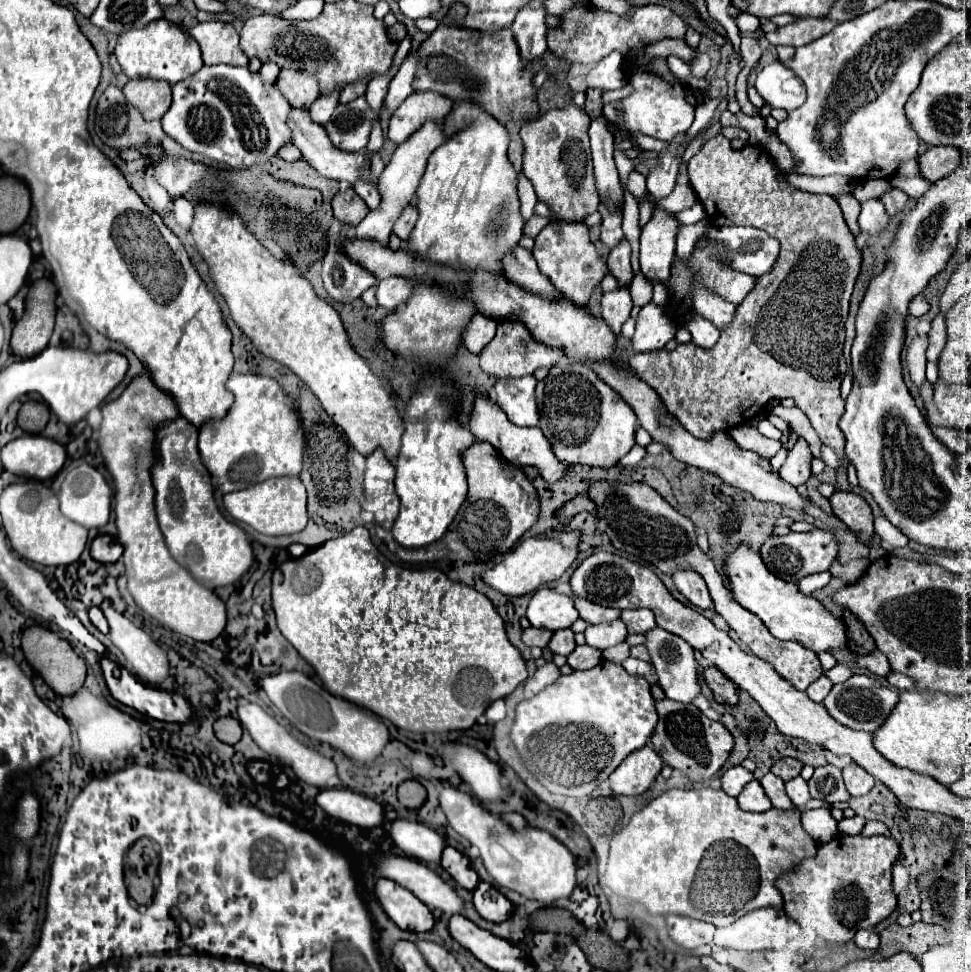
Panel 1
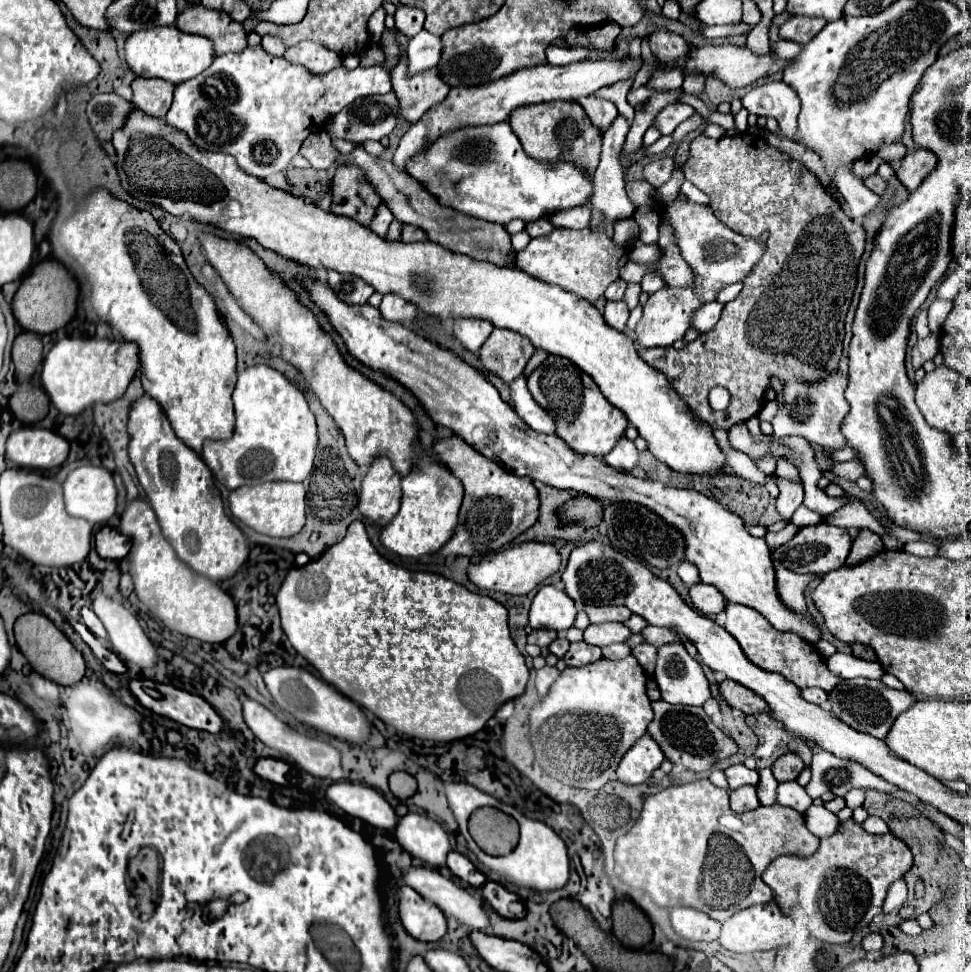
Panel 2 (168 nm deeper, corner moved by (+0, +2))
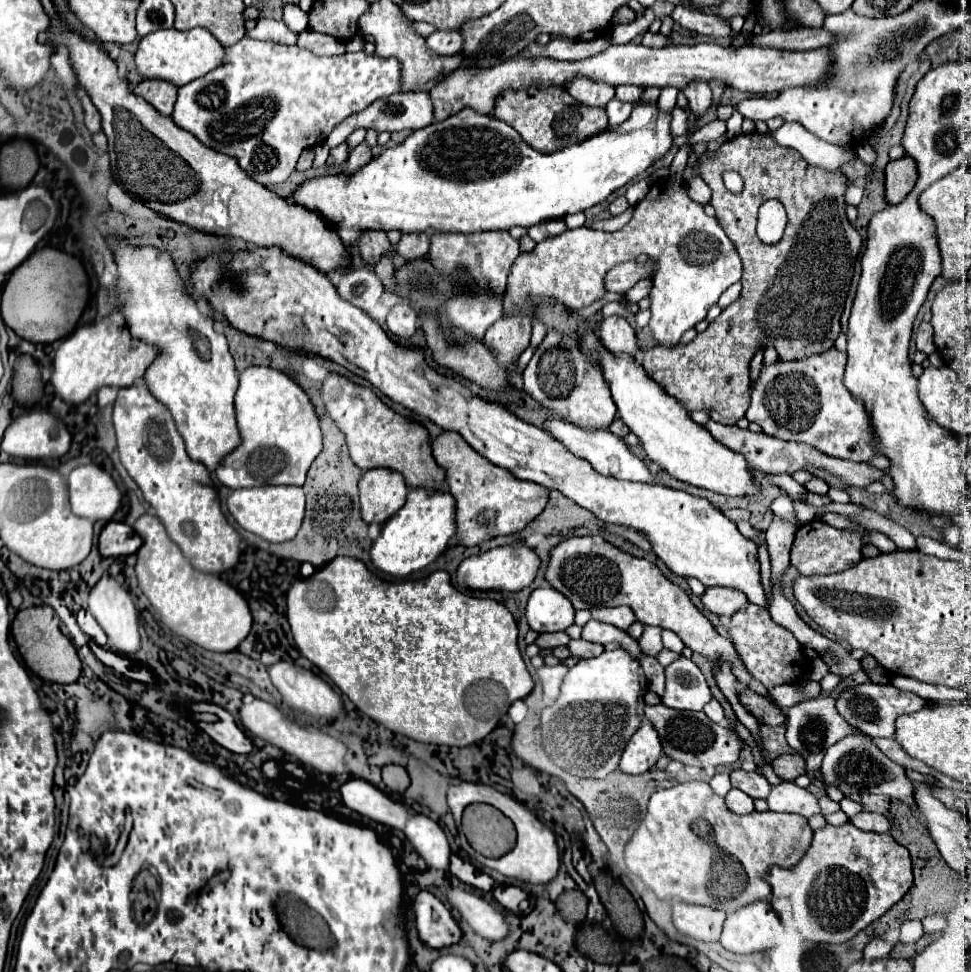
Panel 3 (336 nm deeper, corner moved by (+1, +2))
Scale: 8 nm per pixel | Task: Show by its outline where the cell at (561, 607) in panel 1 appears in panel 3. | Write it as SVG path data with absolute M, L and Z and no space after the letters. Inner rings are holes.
M539 587L527 603L527 623L537 633L566 631L573 625L575 609L571 601L553 587Z

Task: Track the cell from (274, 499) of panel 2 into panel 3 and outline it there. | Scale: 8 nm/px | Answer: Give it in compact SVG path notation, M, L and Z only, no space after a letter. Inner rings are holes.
M261 485L251 489L235 489L227 499L227 507L245 531L259 535L265 541L281 543L293 539L301 527L305 515L305 493L295 485Z

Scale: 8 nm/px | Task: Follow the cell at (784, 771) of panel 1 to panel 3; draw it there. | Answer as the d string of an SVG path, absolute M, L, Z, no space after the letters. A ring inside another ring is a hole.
M799 753L781 755L781 757L771 761L771 767L773 767L775 775L783 781L795 781L799 775L805 773L805 763L803 763L803 757Z

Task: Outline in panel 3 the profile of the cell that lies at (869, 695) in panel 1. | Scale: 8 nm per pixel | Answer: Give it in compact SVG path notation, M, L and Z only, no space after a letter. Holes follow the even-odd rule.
M871 681L845 689L837 699L837 711L841 713L841 717L849 725L853 725L855 729L859 729L871 737L893 737L897 715L915 713L915 711L923 709L925 705L927 705L927 701L915 693L899 691L897 687L893 687L889 683L879 685L879 683L871 683Z

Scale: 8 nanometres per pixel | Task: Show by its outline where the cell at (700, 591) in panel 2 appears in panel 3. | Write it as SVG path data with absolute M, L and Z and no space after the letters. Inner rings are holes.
M711 587L701 595L703 607L715 615L727 615L731 617L735 611L745 607L747 597L735 589L727 587Z

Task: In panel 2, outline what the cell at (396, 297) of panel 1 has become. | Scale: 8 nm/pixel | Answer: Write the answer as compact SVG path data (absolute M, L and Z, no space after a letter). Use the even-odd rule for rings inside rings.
M384 295L382 303L380 303L380 313L384 319L388 321L396 321L396 323L412 323L416 319L416 313L418 309L412 305L412 303L406 303L404 299L400 299L398 295Z

